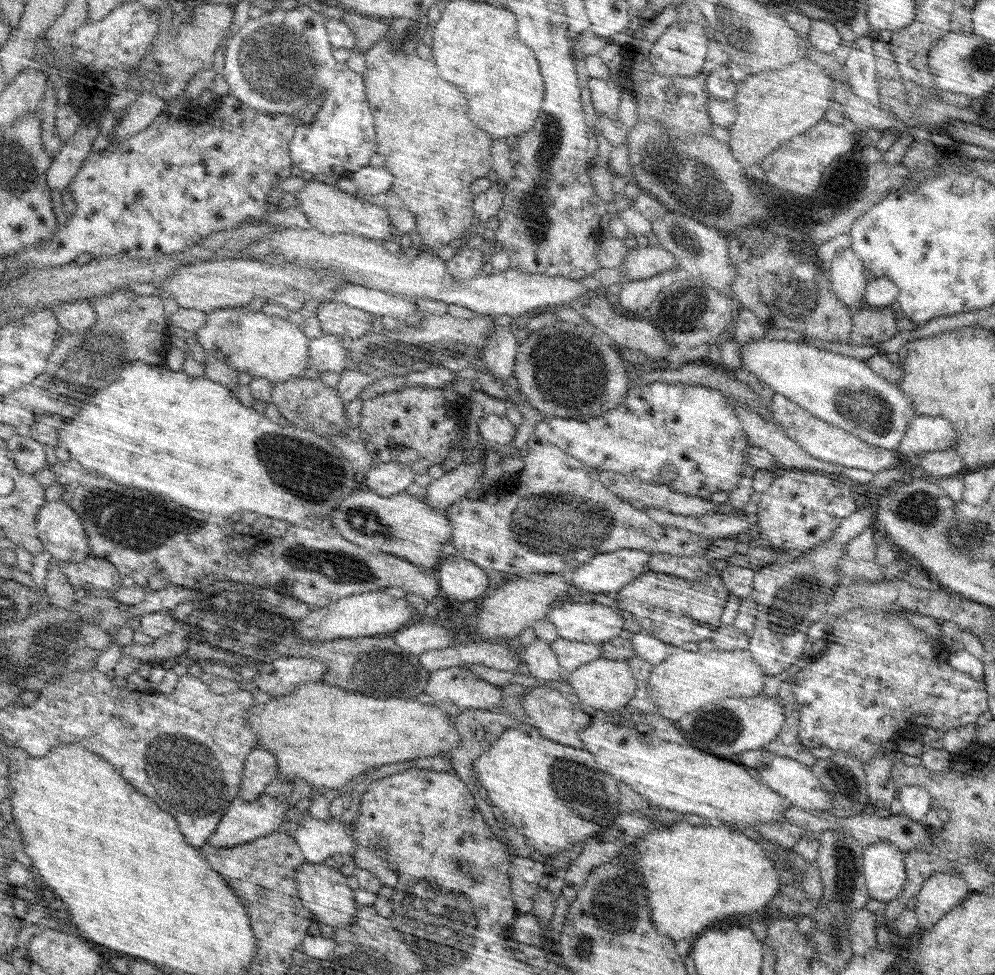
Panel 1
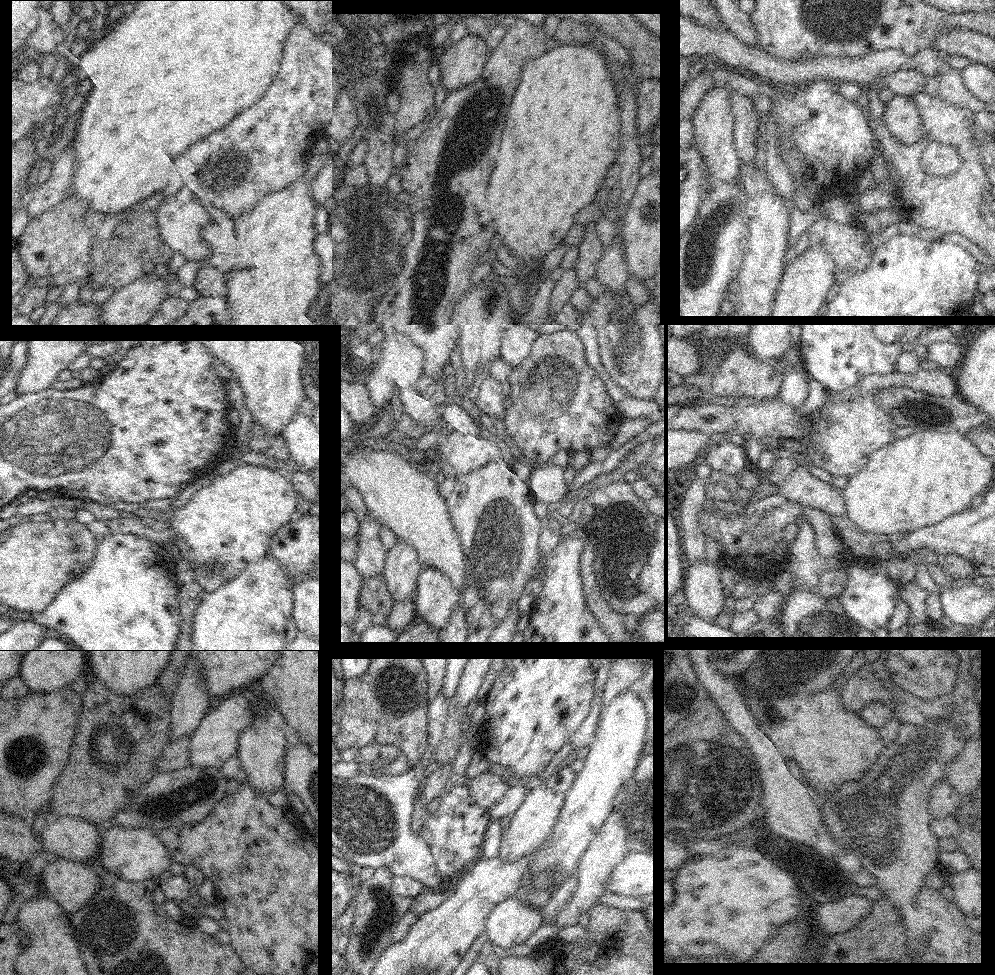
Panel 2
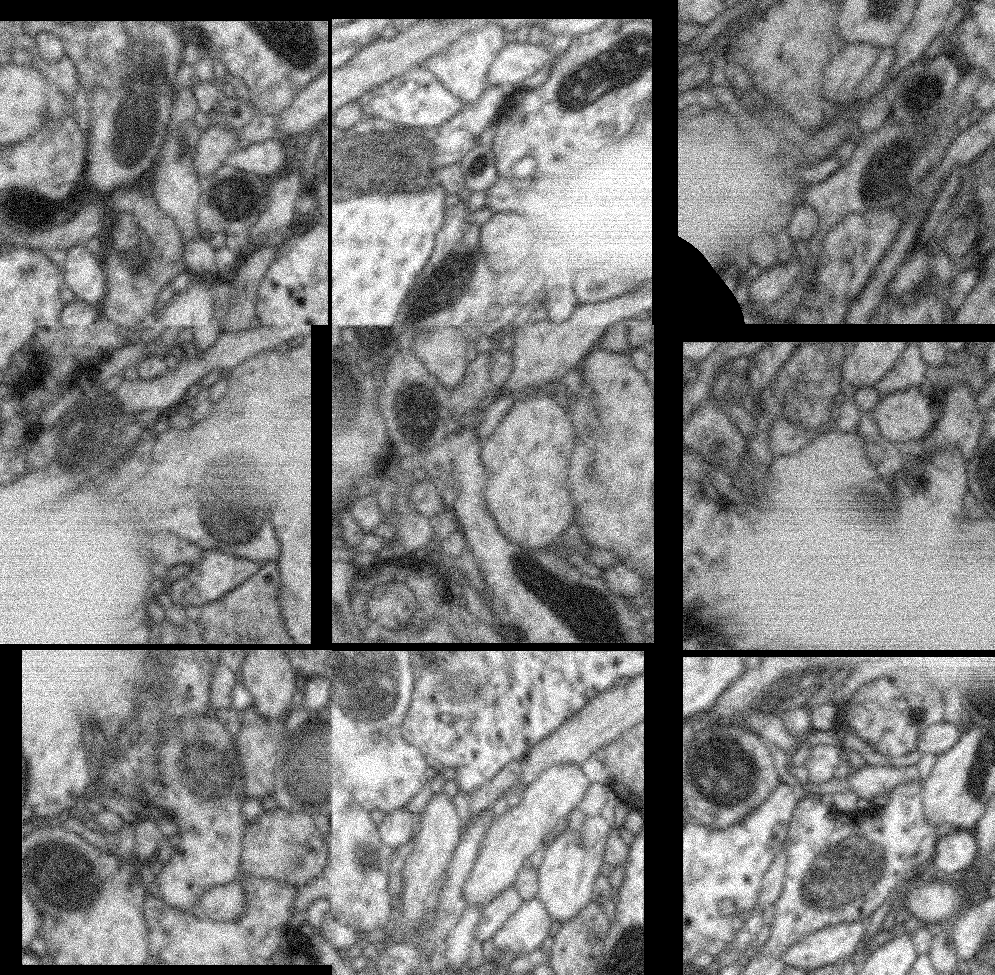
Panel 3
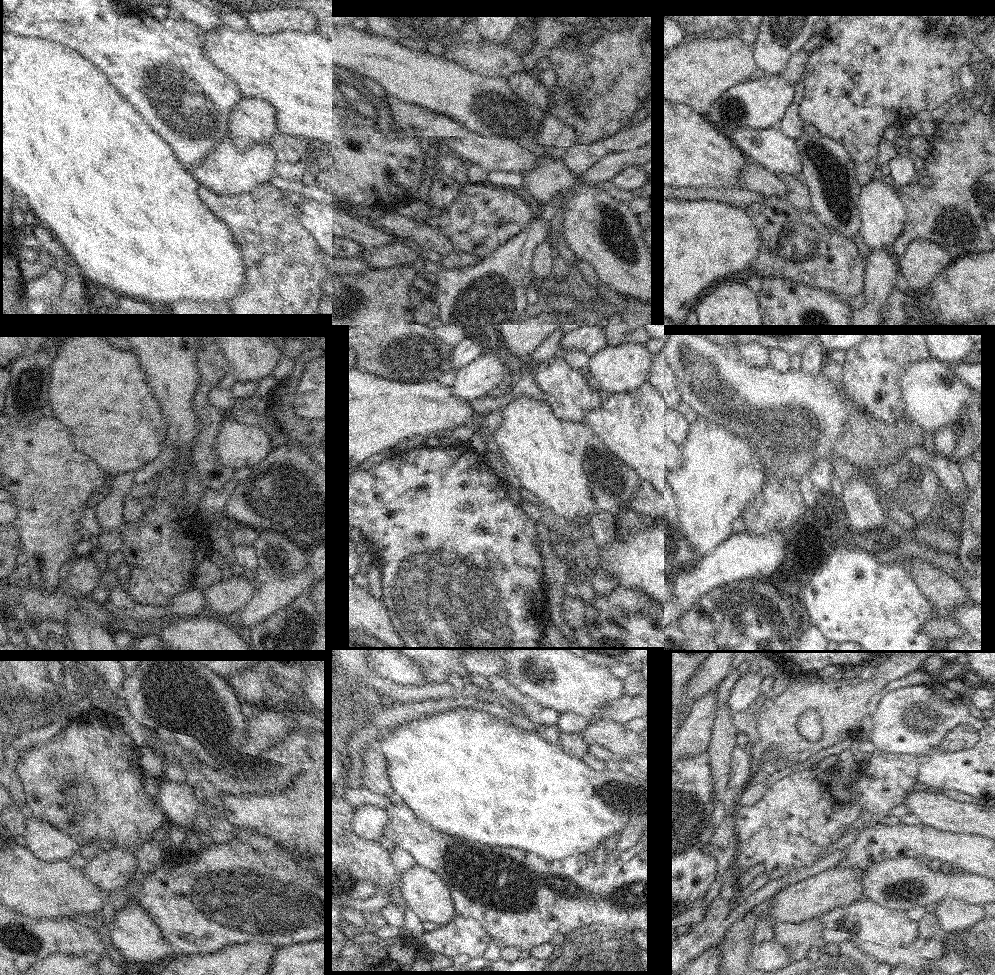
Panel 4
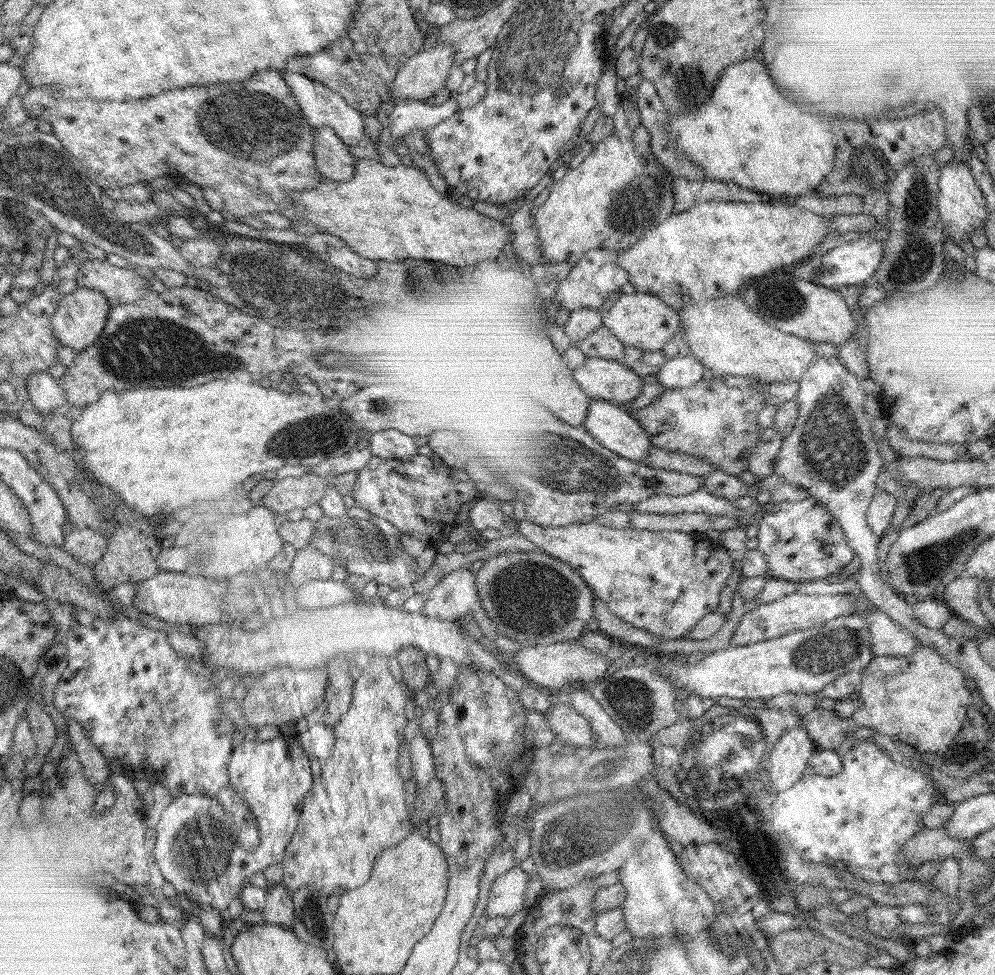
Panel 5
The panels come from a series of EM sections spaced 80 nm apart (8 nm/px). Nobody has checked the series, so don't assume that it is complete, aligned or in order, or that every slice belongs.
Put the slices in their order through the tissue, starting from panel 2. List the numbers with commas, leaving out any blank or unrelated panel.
2, 4, 5, 1, 3

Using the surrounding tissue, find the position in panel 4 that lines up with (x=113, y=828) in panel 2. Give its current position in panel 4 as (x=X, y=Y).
(x=864, y=230)

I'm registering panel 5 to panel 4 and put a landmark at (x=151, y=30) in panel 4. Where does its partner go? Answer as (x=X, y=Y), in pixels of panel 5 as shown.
(x=209, y=172)

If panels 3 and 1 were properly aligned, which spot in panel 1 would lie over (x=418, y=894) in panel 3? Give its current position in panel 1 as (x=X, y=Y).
(x=399, y=239)

